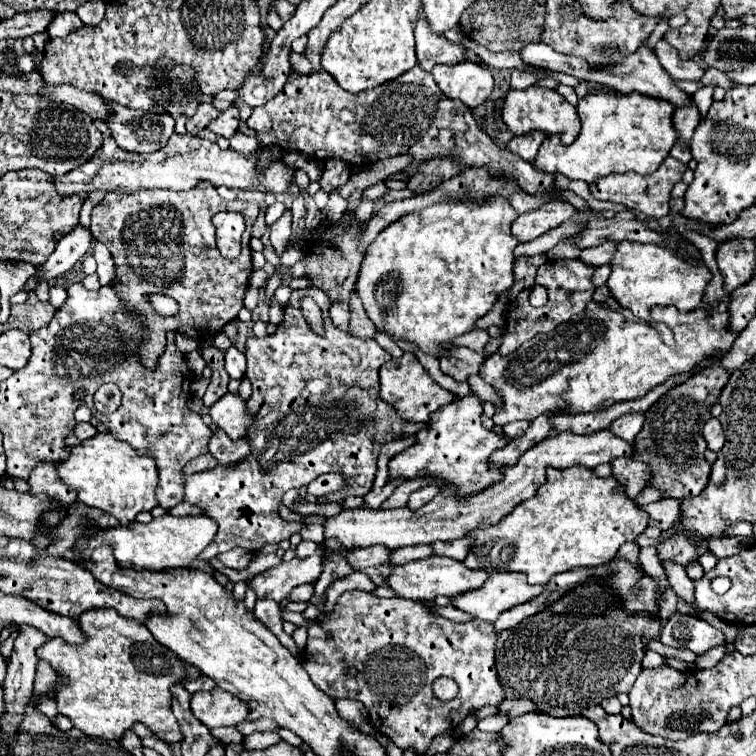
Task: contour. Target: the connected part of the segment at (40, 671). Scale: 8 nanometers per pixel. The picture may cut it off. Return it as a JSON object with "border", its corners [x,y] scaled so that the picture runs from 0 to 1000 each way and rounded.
{"border":[[[52,873],[52,881],[49,881],[49,894],[46,894],[46,918],[60,918],[67,913],[70,907],[70,899],[73,899],[73,889],[67,886],[67,881],[57,873]]]}

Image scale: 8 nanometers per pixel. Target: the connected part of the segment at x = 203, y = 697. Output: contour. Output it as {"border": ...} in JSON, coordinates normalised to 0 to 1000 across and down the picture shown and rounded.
{"border":[[[282,910],[279,915],[261,915],[253,923],[253,942],[269,955],[276,966],[290,960],[311,960],[327,950],[329,939],[298,913]]]}

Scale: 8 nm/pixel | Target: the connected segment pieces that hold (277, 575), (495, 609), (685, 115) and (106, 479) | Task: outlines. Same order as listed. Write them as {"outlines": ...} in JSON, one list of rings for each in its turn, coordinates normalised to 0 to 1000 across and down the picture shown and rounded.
{"outlines":[[[[419,728],[414,735],[409,738],[388,738],[385,743],[372,743],[340,762],[335,762],[332,767],[327,767],[324,772],[329,778],[337,780],[340,791],[358,791],[364,796],[372,796],[382,788],[385,778],[403,772],[403,770],[417,770],[425,759],[425,730]]],[[[649,759],[639,775],[599,788],[597,799],[626,817],[655,823],[657,812],[687,796],[697,796],[697,791],[708,791],[716,778],[700,775],[692,759]]],[[[919,138],[914,140],[903,140],[903,143],[896,143],[890,148],[890,169],[896,172],[898,183],[896,188],[898,190],[911,190],[914,185],[914,177],[919,175],[919,167],[925,164],[925,146]]],[[[128,574],[118,582],[110,582],[104,590],[94,593],[94,601],[86,611],[73,614],[73,622],[81,638],[102,648],[104,664],[152,683],[157,693],[171,693],[184,677],[208,669],[205,608],[181,601],[168,585],[147,579],[147,574]]]]}

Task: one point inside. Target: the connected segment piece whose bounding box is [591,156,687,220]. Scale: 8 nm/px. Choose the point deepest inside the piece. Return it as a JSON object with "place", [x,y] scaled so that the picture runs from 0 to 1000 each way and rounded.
{"place":[860,258]}

